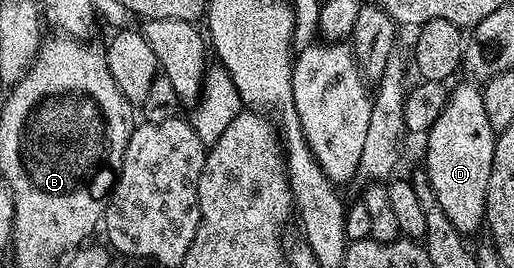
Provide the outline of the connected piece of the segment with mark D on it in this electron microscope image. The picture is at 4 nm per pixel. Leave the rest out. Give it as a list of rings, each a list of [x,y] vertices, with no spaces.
[[[467,82],[471,84],[459,84],[456,88],[450,89],[447,105],[445,110],[441,110],[441,114],[437,118],[437,122],[433,122],[433,126],[425,134],[425,140],[427,140],[427,165],[425,165],[425,171],[427,173],[427,180],[433,186],[433,194],[437,194],[437,202],[441,206],[441,210],[445,214],[445,218],[449,218],[449,222],[458,230],[464,234],[470,234],[475,232],[478,228],[484,227],[487,218],[487,191],[489,190],[489,174],[493,170],[493,154],[495,153],[495,142],[497,134],[493,130],[493,126],[489,126],[489,117],[485,114],[485,102],[483,101],[483,93],[480,85],[475,82]]]

